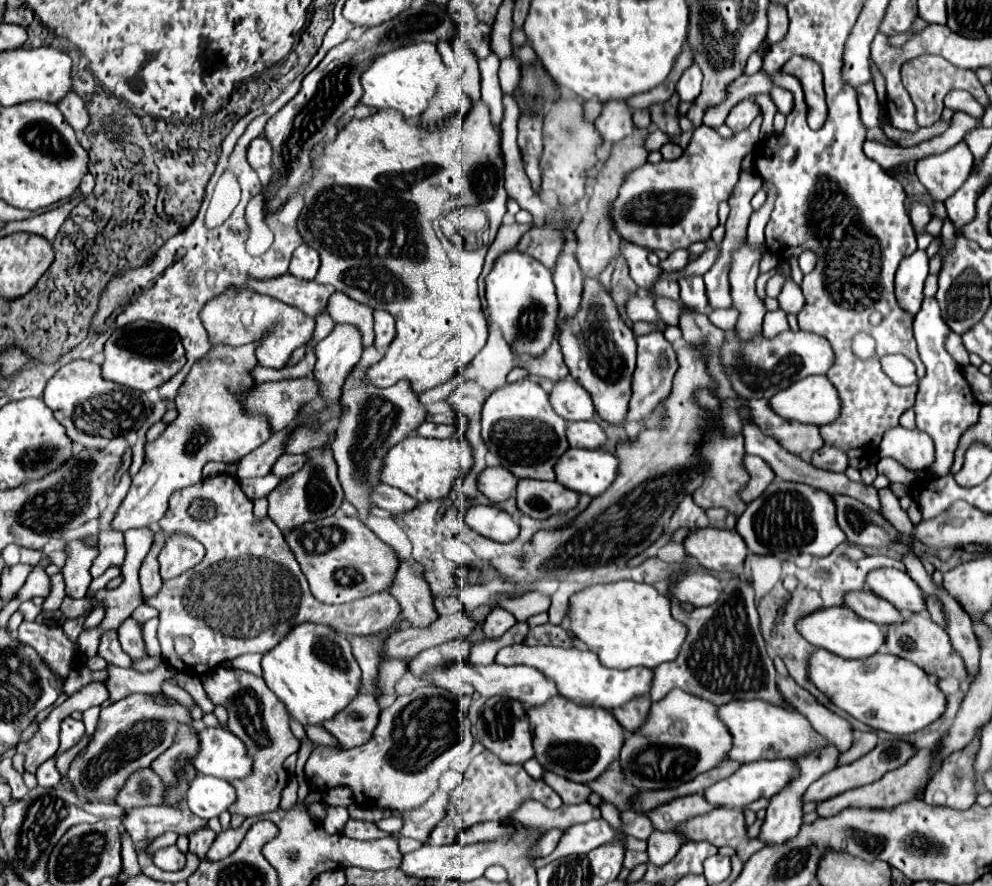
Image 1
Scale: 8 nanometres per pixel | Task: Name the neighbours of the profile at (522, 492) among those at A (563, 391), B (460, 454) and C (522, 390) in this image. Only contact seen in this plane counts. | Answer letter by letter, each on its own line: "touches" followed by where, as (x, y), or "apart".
A: apart
B: apart
C: touches (537, 479)

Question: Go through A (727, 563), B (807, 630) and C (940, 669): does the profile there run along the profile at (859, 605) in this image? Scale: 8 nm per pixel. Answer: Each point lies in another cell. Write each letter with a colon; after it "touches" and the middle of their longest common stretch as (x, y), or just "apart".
A: apart
B: touches (862, 616)
C: touches (895, 624)

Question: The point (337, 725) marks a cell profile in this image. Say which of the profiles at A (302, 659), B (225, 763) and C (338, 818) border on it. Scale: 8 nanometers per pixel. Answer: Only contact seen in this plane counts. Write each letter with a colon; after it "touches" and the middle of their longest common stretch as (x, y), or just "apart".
A: touches (340, 710)
B: apart
C: apart

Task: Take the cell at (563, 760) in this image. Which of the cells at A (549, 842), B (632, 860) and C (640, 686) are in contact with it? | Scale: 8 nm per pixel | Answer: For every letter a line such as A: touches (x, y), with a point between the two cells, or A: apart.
A: apart
B: apart
C: touches (584, 705)

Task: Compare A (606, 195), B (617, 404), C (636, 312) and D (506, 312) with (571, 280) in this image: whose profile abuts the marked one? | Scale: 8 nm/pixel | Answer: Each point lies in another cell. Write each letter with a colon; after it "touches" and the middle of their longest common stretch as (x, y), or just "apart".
A: touches (579, 264)
B: touches (579, 303)
C: apart
D: touches (555, 291)

